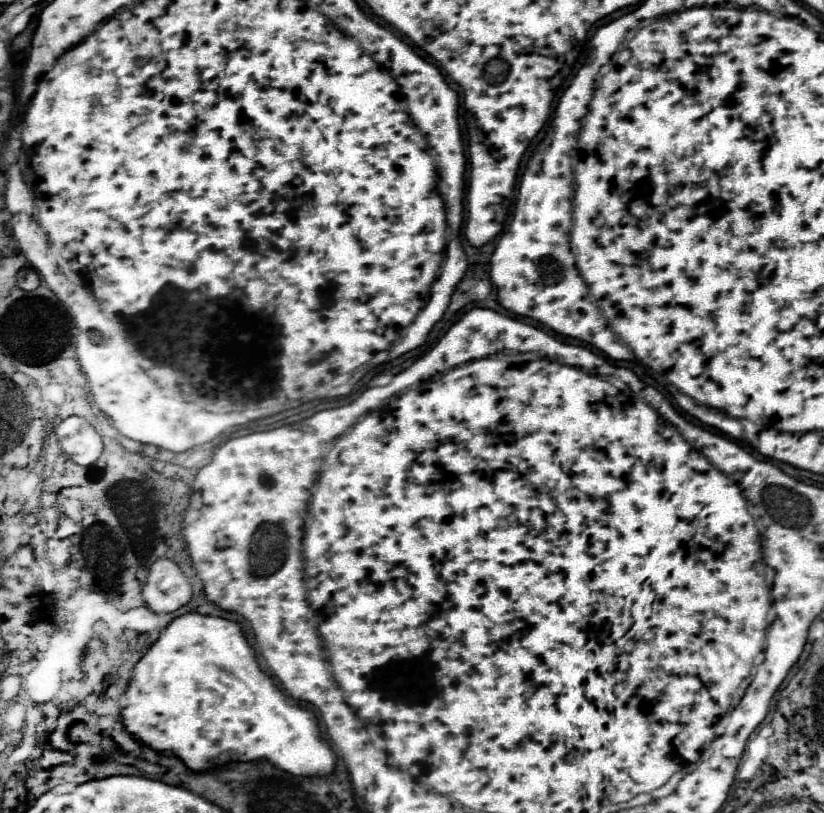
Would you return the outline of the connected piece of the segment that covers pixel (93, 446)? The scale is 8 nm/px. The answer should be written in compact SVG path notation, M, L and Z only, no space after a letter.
M68 416L56 430L64 454L68 454L76 464L88 466L96 462L102 454L102 438L94 426L80 418Z

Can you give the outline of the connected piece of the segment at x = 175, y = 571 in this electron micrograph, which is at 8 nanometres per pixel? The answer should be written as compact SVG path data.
M156 560L144 584L144 600L154 612L176 612L192 598L192 586L172 560Z

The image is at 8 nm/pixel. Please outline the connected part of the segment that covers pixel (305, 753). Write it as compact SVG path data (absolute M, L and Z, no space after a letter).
M188 612L174 618L158 640L136 662L132 678L124 692L126 706L120 710L124 730L140 744L156 750L162 756L176 756L188 770L200 772L212 756L234 750L238 760L254 762L266 760L292 776L332 776L336 768L336 754L328 742L322 740L316 714L292 702L272 678L260 670L256 652L248 644L242 626L220 616L206 616Z

